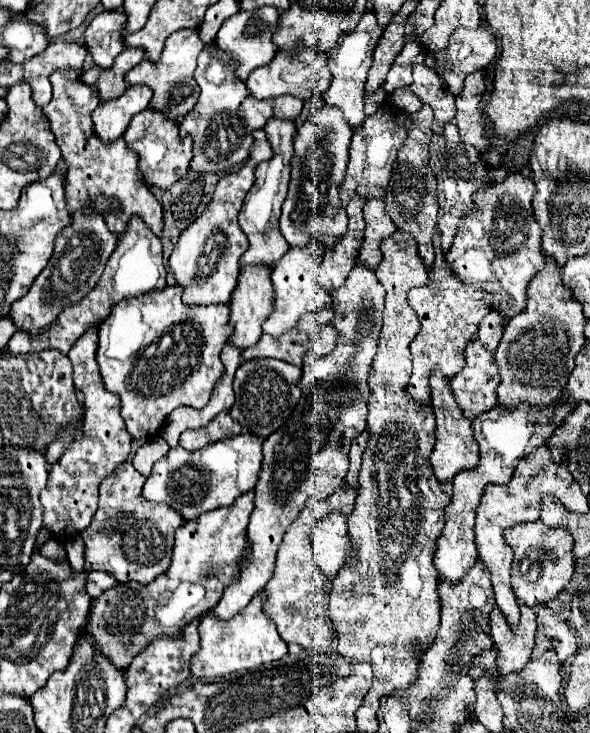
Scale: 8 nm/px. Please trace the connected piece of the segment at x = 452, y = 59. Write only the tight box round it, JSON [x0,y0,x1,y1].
[424,26,496,94]

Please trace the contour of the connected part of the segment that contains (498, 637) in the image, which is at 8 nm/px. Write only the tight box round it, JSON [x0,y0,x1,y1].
[490,600,536,676]

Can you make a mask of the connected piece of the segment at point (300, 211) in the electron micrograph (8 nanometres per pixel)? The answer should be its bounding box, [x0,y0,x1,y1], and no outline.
[280,106,352,248]

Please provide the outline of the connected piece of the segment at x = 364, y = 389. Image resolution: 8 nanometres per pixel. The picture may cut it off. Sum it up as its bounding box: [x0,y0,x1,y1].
[212,263,384,618]

